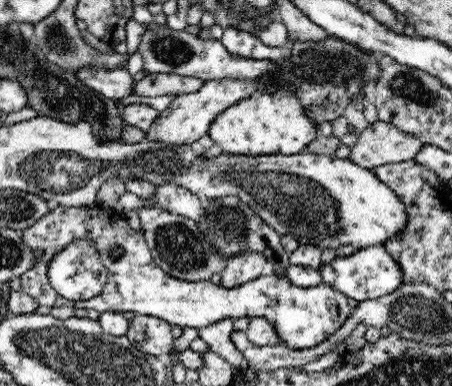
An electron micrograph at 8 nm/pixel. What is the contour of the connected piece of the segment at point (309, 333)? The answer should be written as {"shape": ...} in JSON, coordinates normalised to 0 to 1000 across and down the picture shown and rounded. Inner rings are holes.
{"shape":[[[122,531],[113,549],[104,549],[91,565],[82,570],[77,580],[69,580],[64,591],[51,596],[51,630],[69,640],[77,650],[77,666],[82,679],[55,705],[46,710],[46,754],[62,767],[69,767],[91,793],[104,793],[104,798],[135,798],[135,793],[162,793],[170,798],[188,798],[197,803],[215,803],[215,808],[296,808],[301,816],[325,816],[354,824],[369,832],[376,842],[400,845],[400,850],[454,850],[465,839],[480,839],[498,824],[588,824],[608,850],[613,870],[622,891],[653,904],[670,907],[679,902],[692,902],[701,891],[723,881],[732,865],[737,865],[761,834],[763,826],[781,808],[781,798],[772,790],[772,772],[739,751],[735,744],[712,733],[708,741],[695,746],[666,746],[653,741],[631,715],[615,715],[591,702],[586,710],[542,731],[535,741],[522,746],[496,746],[478,741],[460,725],[442,728],[414,728],[383,718],[356,692],[347,689],[347,681],[338,674],[330,635],[323,630],[323,617],[312,596],[296,596],[285,583],[281,565],[254,539],[223,539],[221,534],[184,534],[184,536],[155,536]],[[166,622],[190,622],[208,632],[208,645],[217,653],[223,679],[235,694],[239,710],[237,731],[228,754],[208,772],[192,777],[157,780],[137,772],[108,733],[104,720],[104,694],[122,658],[135,653],[144,637],[153,637],[157,627]],[[259,635],[277,645],[272,668],[246,668],[243,648]]]}

